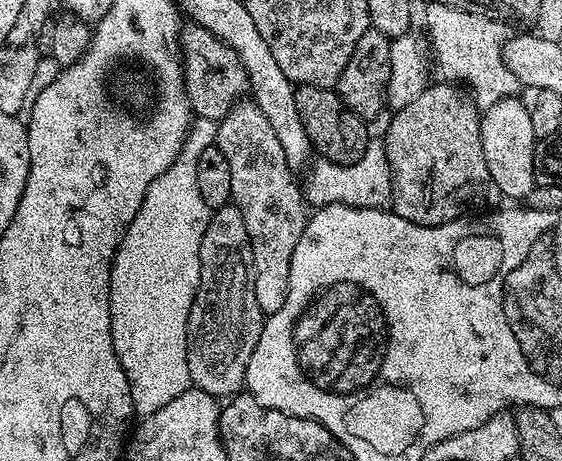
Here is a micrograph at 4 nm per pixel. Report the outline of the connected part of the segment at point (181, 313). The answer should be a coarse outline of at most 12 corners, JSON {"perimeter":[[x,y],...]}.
{"perimeter":[[199,117],[111,264],[111,334],[140,418],[192,388],[189,311],[213,212]]}

